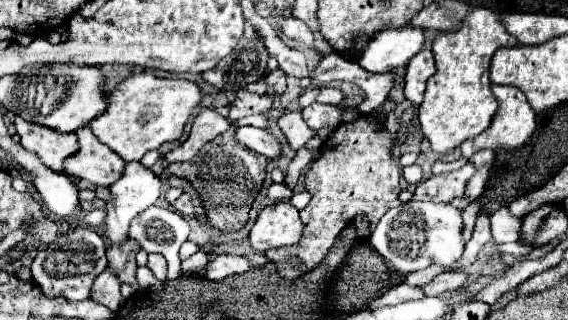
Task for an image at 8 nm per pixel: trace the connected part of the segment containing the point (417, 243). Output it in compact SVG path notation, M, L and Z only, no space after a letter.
M410 200L402 204L400 210L388 210L382 216L376 230L370 234L370 244L394 270L404 274L424 270L430 264L442 264L444 268L450 268L464 252L462 228L462 214L452 204Z

